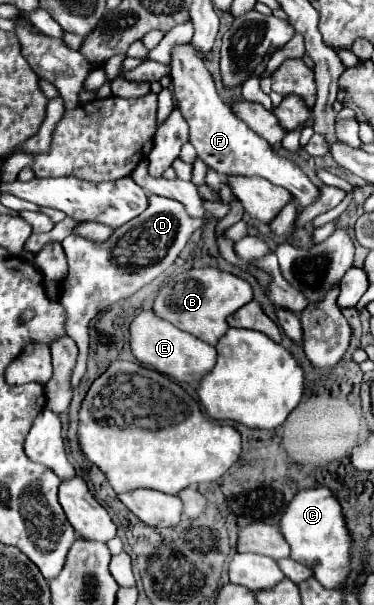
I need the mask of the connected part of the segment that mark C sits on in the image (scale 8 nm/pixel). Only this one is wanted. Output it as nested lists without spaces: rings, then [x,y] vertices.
[[[320,486],[298,490],[286,506],[278,526],[290,544],[290,558],[294,562],[308,566],[324,588],[344,588],[344,580],[350,572],[350,536],[344,526],[342,508],[328,488]]]

